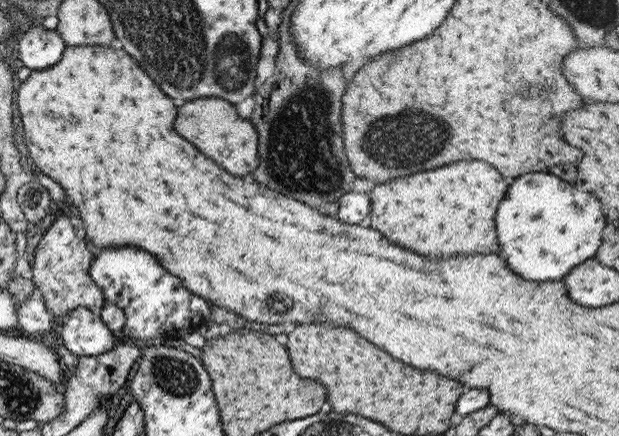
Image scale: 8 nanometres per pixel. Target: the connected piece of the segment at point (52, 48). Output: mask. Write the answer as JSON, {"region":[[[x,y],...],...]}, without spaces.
{"region":[[[36,24],[21,35],[17,43],[17,57],[30,70],[47,69],[59,61],[65,46],[55,30]]]}

